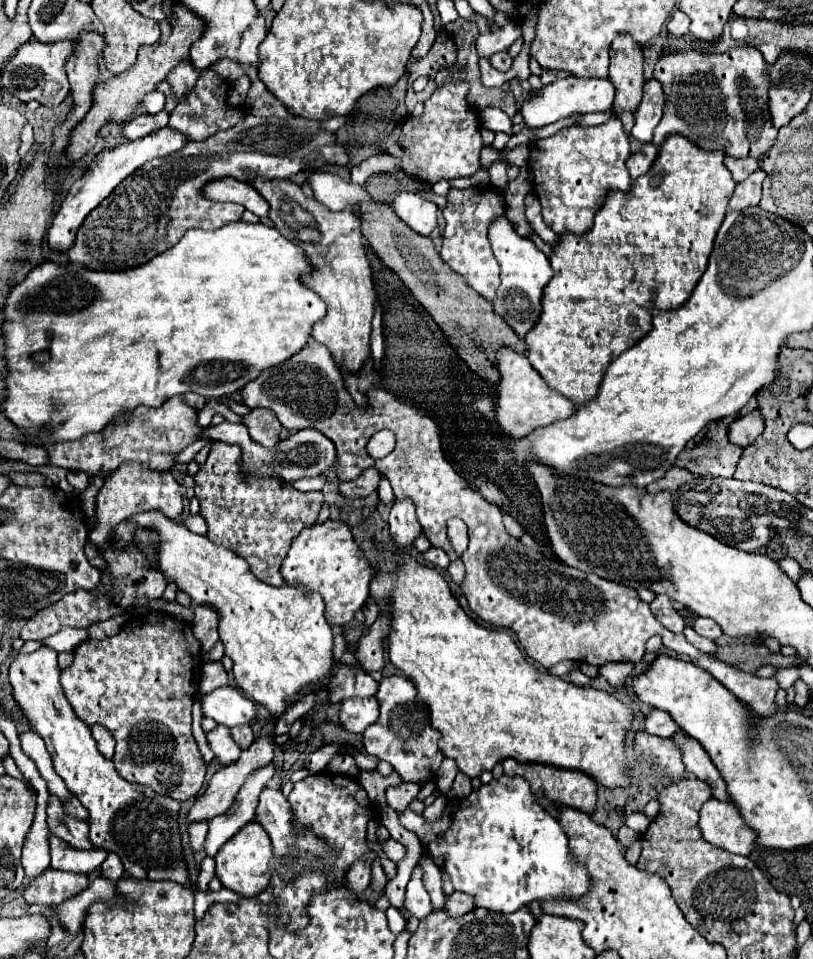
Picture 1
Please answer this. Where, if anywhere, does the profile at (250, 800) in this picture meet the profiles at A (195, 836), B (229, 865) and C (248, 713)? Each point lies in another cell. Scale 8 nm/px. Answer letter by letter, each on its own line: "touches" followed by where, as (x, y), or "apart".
A: touches (206, 834)
B: touches (232, 836)
C: apart

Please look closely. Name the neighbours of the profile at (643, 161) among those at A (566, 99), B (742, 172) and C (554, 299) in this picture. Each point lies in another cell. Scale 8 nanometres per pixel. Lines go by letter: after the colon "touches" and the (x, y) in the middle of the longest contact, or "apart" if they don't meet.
A: apart
B: apart
C: touches (650, 166)

